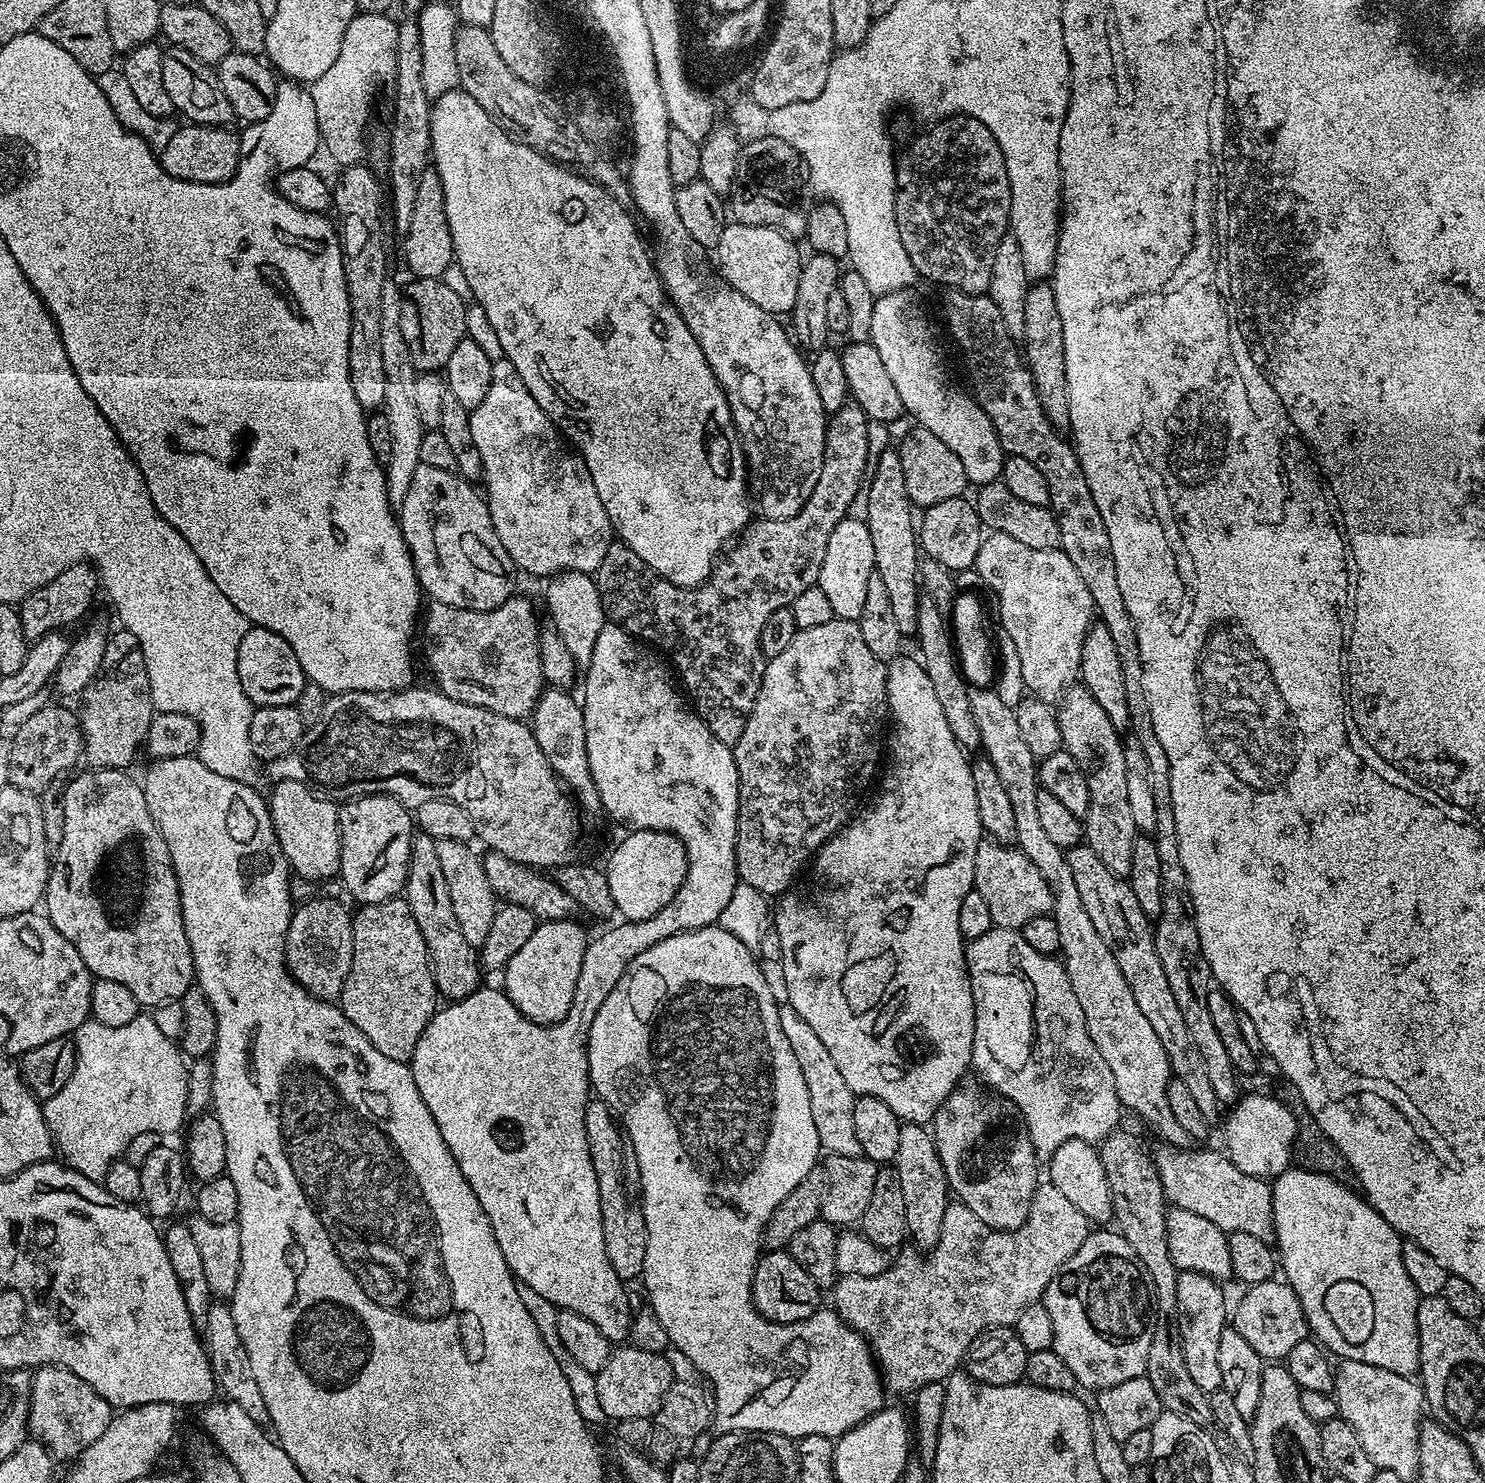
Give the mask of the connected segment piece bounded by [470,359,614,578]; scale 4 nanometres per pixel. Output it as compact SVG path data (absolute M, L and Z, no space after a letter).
M493 360L490 390L482 398L482 406L471 409L470 435L482 456L484 474L482 484L488 487L486 499L498 542L517 569L532 576L551 578L562 572L595 573L596 567L606 558L606 550L614 542L612 523L594 490L594 478L586 470L583 460L571 447L560 448L561 433L542 406L534 402L526 382L522 382L514 362Z

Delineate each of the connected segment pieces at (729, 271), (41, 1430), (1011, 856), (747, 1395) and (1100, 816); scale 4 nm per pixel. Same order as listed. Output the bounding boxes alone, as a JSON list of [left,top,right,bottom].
[[714,222,802,318],[28,1364,114,1462],[974,839,1052,930],[588,926,886,1438],[1056,686,1138,878]]

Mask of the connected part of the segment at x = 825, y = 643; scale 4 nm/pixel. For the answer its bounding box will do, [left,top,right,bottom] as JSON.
[732,619,888,898]

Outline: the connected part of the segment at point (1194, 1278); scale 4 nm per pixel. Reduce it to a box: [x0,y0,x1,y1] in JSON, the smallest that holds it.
[1176,1271,1226,1394]

